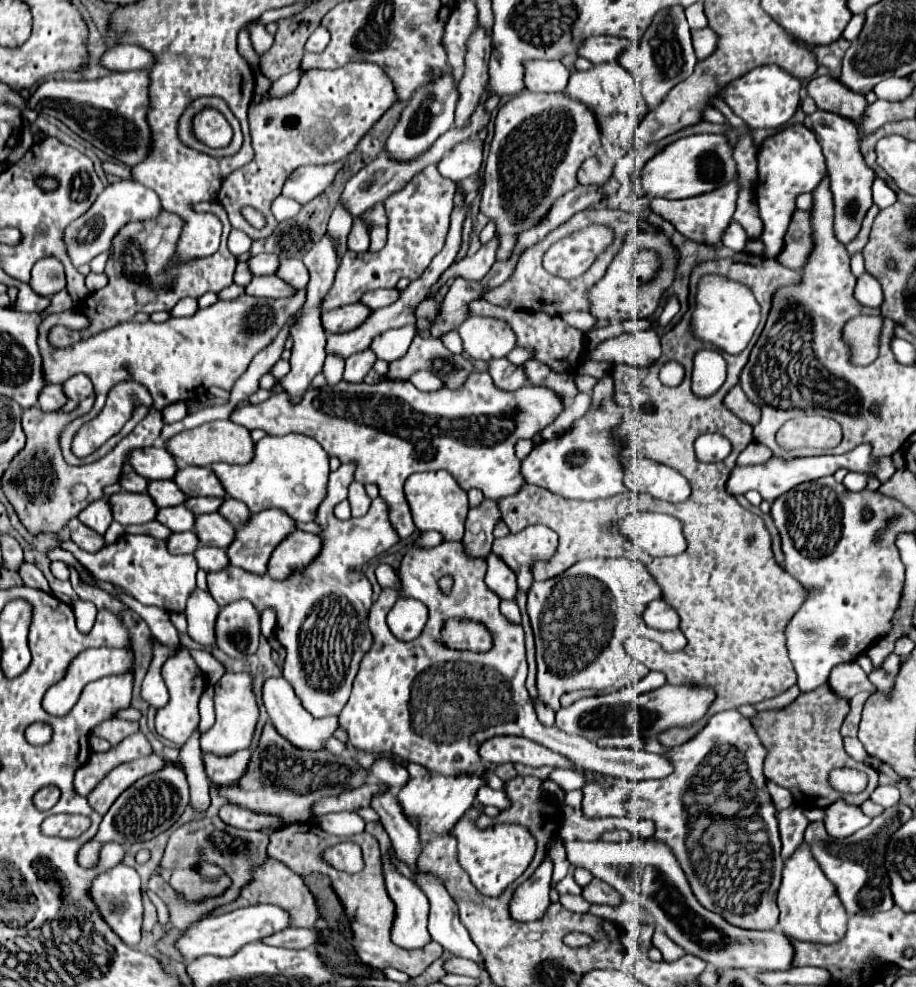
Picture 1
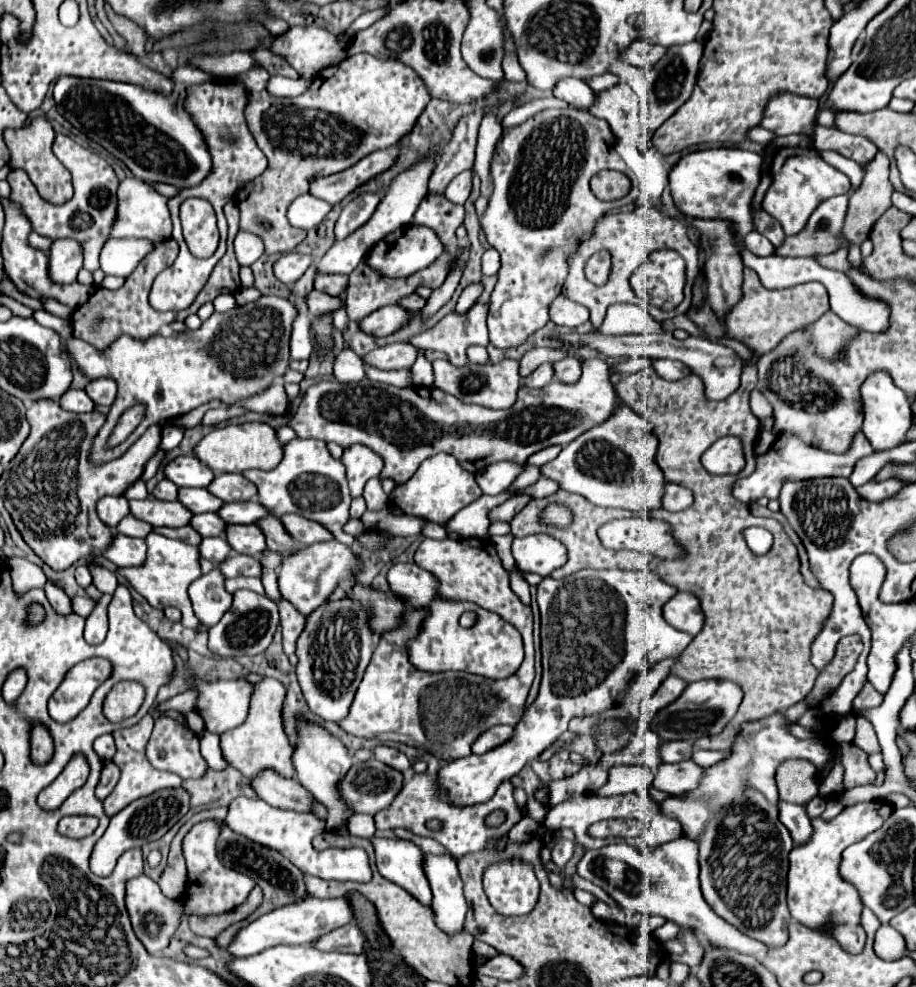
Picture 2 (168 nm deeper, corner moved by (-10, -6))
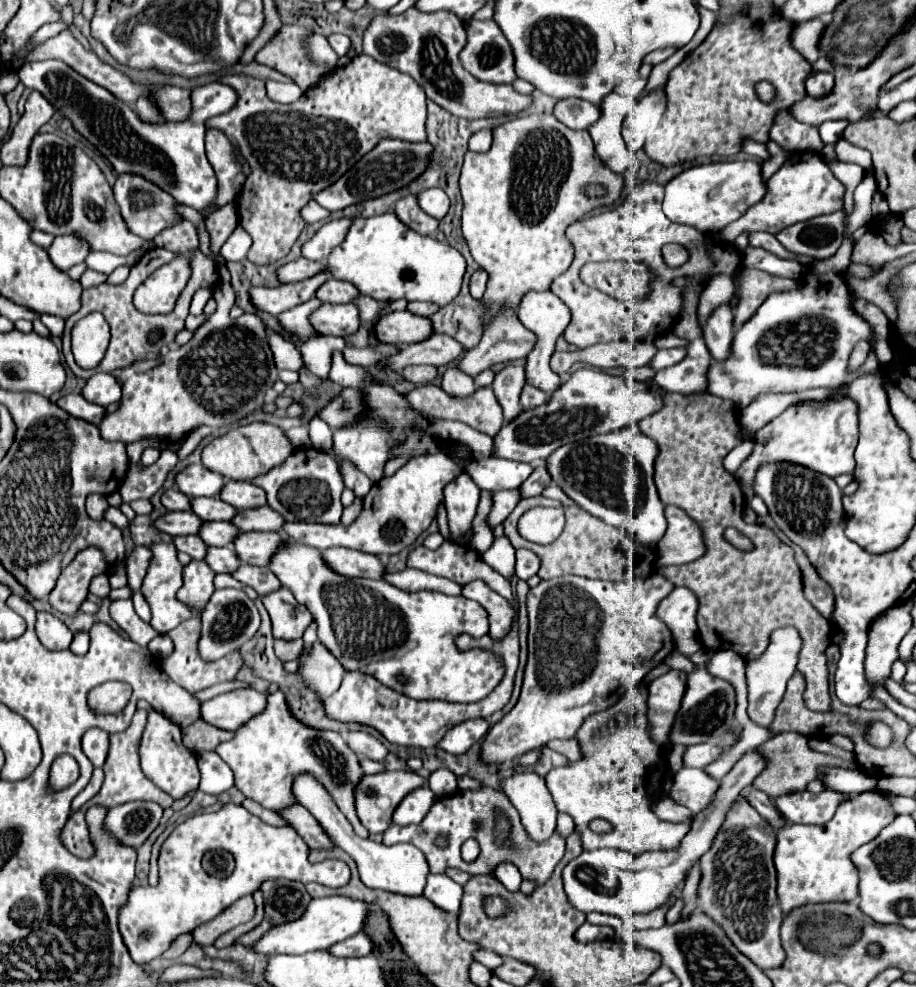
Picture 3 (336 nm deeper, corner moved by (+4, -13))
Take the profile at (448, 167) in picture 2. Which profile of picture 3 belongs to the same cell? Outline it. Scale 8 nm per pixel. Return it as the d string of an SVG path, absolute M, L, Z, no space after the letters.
M406 196L406 198L402 198L402 200L396 204L394 212L396 212L396 216L398 216L408 228L412 228L414 232L432 236L432 234L436 234L436 230L438 230L438 220L432 218L432 216L426 216L426 214L420 210L420 206L418 206L418 202L416 202L416 196Z

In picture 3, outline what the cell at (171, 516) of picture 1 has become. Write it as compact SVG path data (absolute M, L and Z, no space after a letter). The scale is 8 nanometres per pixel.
M206 522L200 530L200 538L208 546L232 546L240 530L232 522Z

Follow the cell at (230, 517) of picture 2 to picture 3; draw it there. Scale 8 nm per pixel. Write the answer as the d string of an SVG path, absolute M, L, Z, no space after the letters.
M260 506L260 508L254 508L254 510L240 510L238 516L232 522L242 532L250 532L250 530L260 530L260 532L272 530L272 532L276 532L276 530L282 530L286 520L274 508Z

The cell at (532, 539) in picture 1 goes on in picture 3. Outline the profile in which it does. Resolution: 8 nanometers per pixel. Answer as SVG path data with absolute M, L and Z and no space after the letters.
M516 550L516 576L528 580L540 568L540 560L530 550Z

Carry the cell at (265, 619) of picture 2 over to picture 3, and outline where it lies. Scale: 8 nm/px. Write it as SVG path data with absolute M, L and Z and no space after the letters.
M222 588L212 594L212 600L208 600L208 608L202 612L202 638L200 638L200 656L204 660L218 660L226 656L232 650L238 650L244 642L248 642L256 628L260 626L260 614L254 606L254 602L236 588Z

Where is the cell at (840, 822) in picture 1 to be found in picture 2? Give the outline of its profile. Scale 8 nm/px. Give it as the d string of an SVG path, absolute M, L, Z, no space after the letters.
M880 799L880 801L858 803L858 805L846 807L840 815L836 815L830 821L814 819L812 839L806 845L794 847L790 853L790 871L788 871L790 915L798 923L810 929L830 933L848 953L860 953L864 949L866 933L860 925L860 913L862 913L860 897L856 889L850 883L846 883L838 873L840 855L848 845L862 841L872 831L880 829L890 813L892 813L890 803Z

